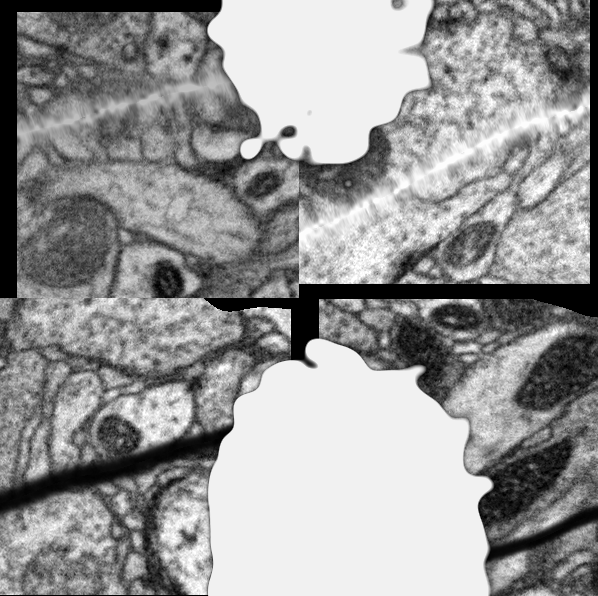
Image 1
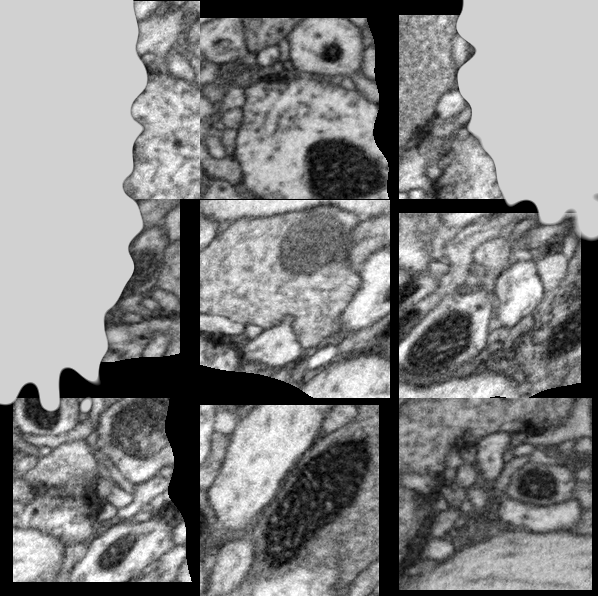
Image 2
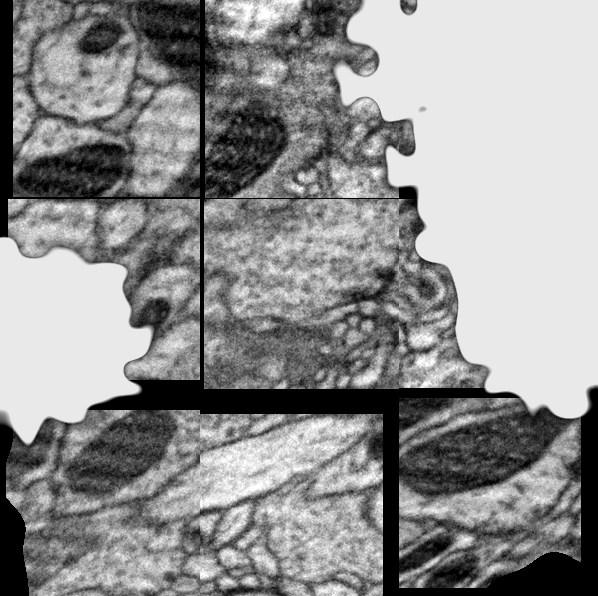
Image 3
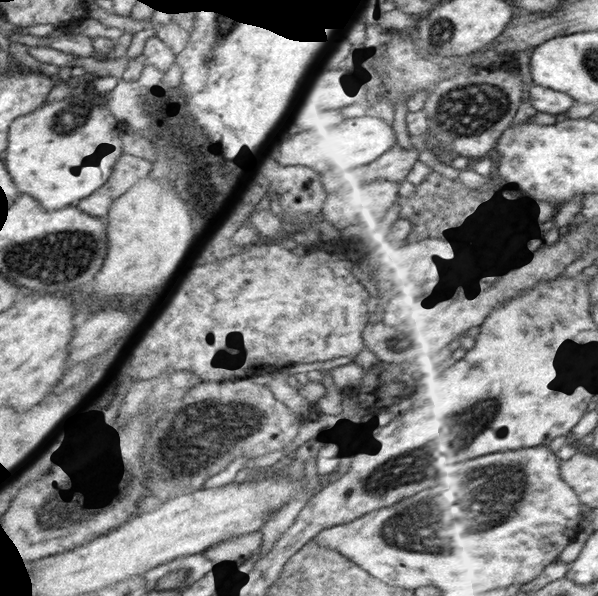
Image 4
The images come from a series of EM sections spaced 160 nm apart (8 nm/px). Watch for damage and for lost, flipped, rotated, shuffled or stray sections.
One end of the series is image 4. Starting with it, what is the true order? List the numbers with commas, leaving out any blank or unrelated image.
4, 3, 2, 1

